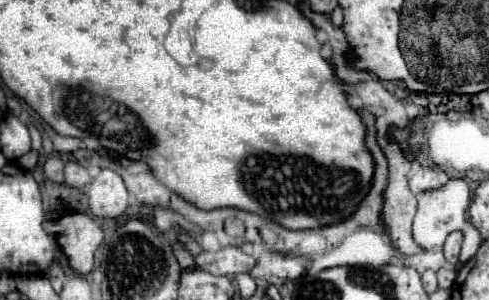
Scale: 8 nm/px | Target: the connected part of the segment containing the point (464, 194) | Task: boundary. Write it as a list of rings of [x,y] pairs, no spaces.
[[[451,179],[439,191],[421,193],[419,195],[419,207],[417,207],[417,213],[413,219],[413,241],[421,249],[441,247],[449,233],[461,231],[467,225],[465,211],[469,209],[469,203],[471,203],[471,195],[469,195],[469,185],[465,179]]]

